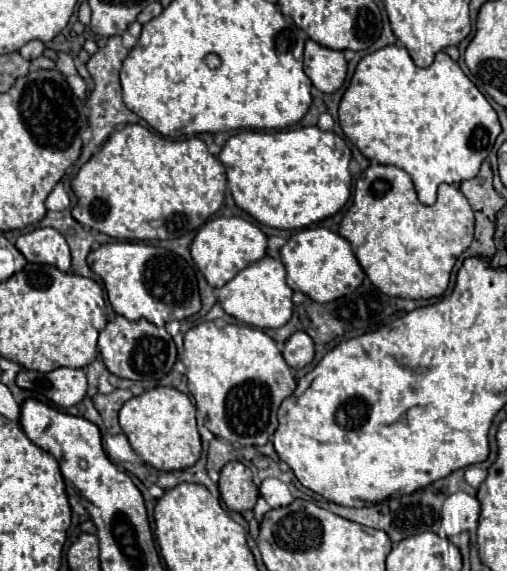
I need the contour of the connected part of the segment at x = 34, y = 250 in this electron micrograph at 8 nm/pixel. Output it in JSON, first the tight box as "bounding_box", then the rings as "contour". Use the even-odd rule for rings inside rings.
{"bounding_box":[17,227,71,271],"contour":[[[39,227],[17,239],[17,249],[25,255],[29,263],[55,265],[61,271],[69,271],[71,253],[65,237],[51,227]]]}

